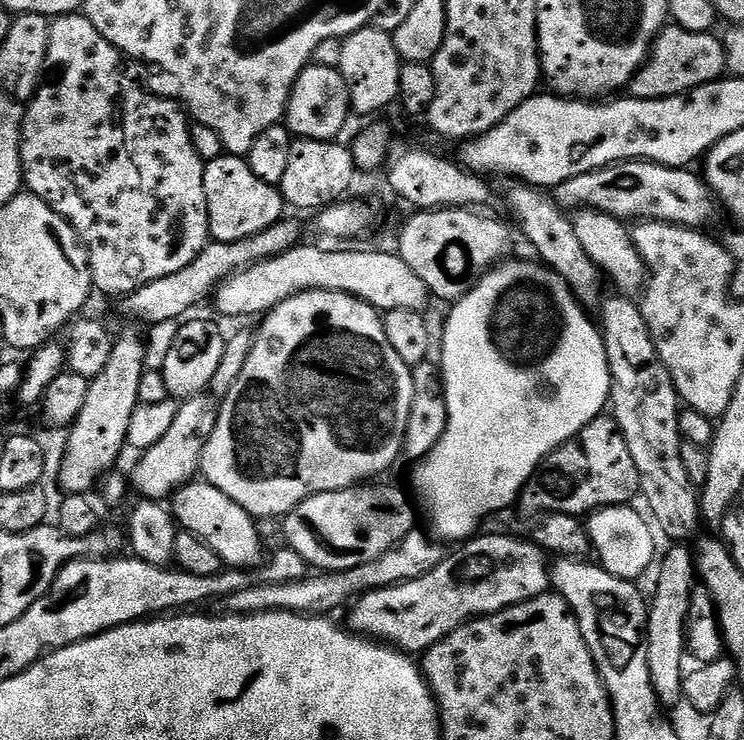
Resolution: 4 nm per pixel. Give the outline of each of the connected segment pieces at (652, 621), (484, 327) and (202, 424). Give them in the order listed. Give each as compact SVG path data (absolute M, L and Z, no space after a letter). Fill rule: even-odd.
M676 546L666 557L660 575L658 592L648 605L648 649L646 658L650 666L650 682L656 696L665 709L681 703L684 695L684 656L686 657L686 625L689 604L697 587L696 562L694 552L688 546Z
M505 259L497 264L492 271L485 272L480 277L480 281L462 299L451 305L452 313L449 314L448 321L444 324L444 345L441 348L439 345L438 348L438 356L440 352L438 367L442 373L443 397L448 407L448 425L440 441L432 447L432 456L436 458L440 456L440 465L437 468L430 469L428 476L424 476L420 466L413 467L416 469L412 472L412 488L416 491L417 496L415 496L415 499L418 504L418 499L420 499L420 504L424 507L425 514L428 515L428 524L432 527L433 533L431 532L431 535L440 542L447 541L448 532L455 530L456 523L469 523L469 529L464 528L460 532L461 541L467 542L473 539L474 534L481 531L479 522L472 520L472 516L478 515L479 512L485 512L486 515L492 516L495 512L510 507L511 504L513 507L519 501L520 493L523 492L524 487L529 480L535 477L538 469L547 461L548 457L556 449L561 448L566 441L577 436L587 424L601 415L610 404L612 375L608 369L608 352L604 348L601 329L597 327L594 320L592 322L591 318L588 317L591 315L586 311L584 305L576 299L576 295L570 290L568 283L555 270L543 262L537 262L535 259L532 259L533 261L512 259ZM448 472L450 475L456 476L456 480L450 481L449 484Z
M211 395L191 396L177 410L177 417L166 436L142 452L136 464L131 483L148 502L164 502L175 497L181 488L193 483L200 472L200 459L204 453L204 441L210 439L220 417L220 404Z

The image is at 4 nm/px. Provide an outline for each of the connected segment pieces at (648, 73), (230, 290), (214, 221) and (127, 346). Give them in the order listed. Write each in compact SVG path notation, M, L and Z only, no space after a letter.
M668 26L656 37L647 63L636 73L626 92L634 100L661 100L664 96L683 96L685 92L693 92L695 88L721 79L727 66L724 41L719 35Z
M301 242L295 248L269 260L258 262L244 272L225 280L214 293L216 308L224 316L257 316L278 307L283 300L300 292L345 292L357 296L362 302L373 304L381 313L390 310L427 309L428 287L406 266L404 259L392 252L327 252L324 248L311 248Z
M225 154L207 161L204 165L204 185L206 186L206 206L208 207L208 234L215 243L242 242L242 238L262 234L262 230L274 226L285 215L284 195L280 192L279 187L270 182L262 182L262 178L258 178L258 174L254 174L254 170L250 170L245 157Z
M124 332L121 336L117 335L115 341L107 370L89 383L86 406L82 406L82 414L78 414L75 424L67 433L68 445L64 448L64 461L60 464L60 484L65 488L65 493L74 496L91 493L95 489L92 487L96 483L97 487L115 469L112 467L126 452L130 420L141 404L138 386L142 386L142 374L146 370L145 337L136 332Z

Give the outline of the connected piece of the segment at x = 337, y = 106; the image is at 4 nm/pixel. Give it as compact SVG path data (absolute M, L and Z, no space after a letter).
M312 62L300 71L300 77L292 88L286 127L293 137L301 140L336 140L339 132L347 126L351 112L350 90L339 68L327 68Z

